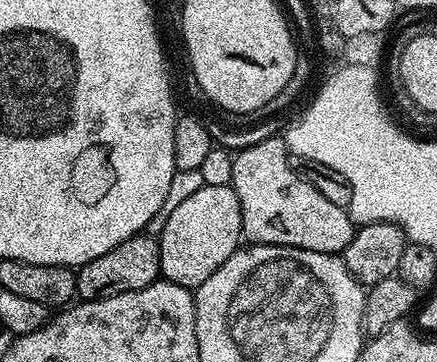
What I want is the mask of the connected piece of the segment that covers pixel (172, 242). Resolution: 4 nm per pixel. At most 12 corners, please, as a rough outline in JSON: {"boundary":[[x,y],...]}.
{"boundary":[[228,183],[185,196],[159,231],[161,276],[196,290],[243,240]]}

